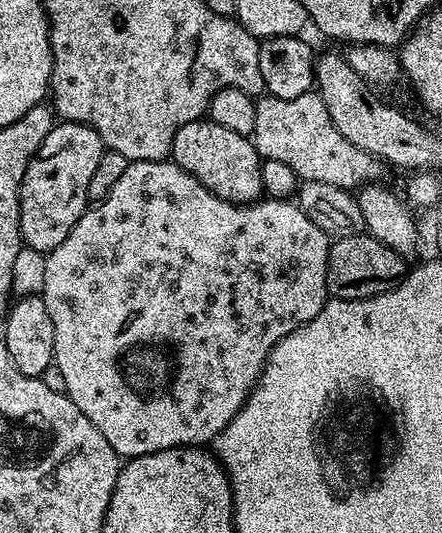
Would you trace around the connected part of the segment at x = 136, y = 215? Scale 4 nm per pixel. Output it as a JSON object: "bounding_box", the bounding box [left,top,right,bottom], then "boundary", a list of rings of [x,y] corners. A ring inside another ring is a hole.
{"bounding_box":[40,160,331,459],"boundary":[[[172,160],[160,162],[130,162],[127,172],[119,176],[115,188],[105,198],[90,205],[83,217],[71,228],[67,240],[59,244],[44,259],[45,271],[41,274],[40,297],[45,299],[47,316],[51,316],[51,328],[55,328],[53,365],[63,372],[65,395],[103,432],[107,444],[115,448],[122,459],[147,456],[151,452],[163,452],[176,446],[204,447],[212,443],[231,424],[231,420],[249,399],[249,393],[261,376],[261,369],[269,353],[295,328],[315,320],[329,301],[327,288],[327,260],[331,240],[323,231],[311,224],[297,207],[296,201],[283,198],[262,197],[248,204],[229,202],[215,196],[191,172],[179,168]]]}

